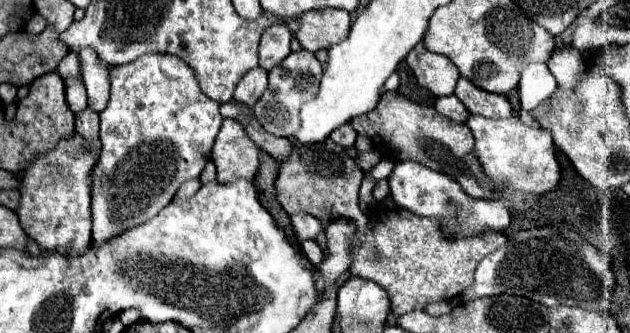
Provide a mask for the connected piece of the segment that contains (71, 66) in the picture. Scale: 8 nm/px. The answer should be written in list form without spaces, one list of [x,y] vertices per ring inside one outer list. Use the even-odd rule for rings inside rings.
[[[71,50],[71,52],[65,56],[65,64],[59,64],[59,66],[57,66],[57,72],[59,72],[59,76],[61,76],[63,80],[67,80],[67,78],[81,78],[77,52]]]

